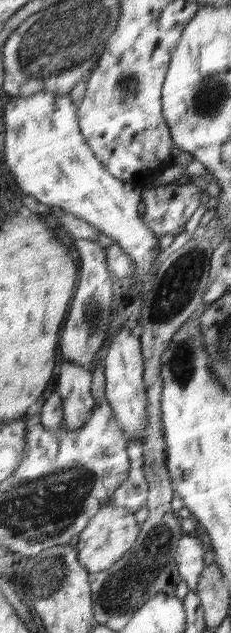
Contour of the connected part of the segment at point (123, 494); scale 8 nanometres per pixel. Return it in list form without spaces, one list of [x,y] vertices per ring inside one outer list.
[[[137,436],[127,444],[130,457],[129,475],[111,495],[108,502],[113,506],[123,506],[132,511],[144,505],[148,497],[148,483],[144,475],[144,459],[142,443]]]

